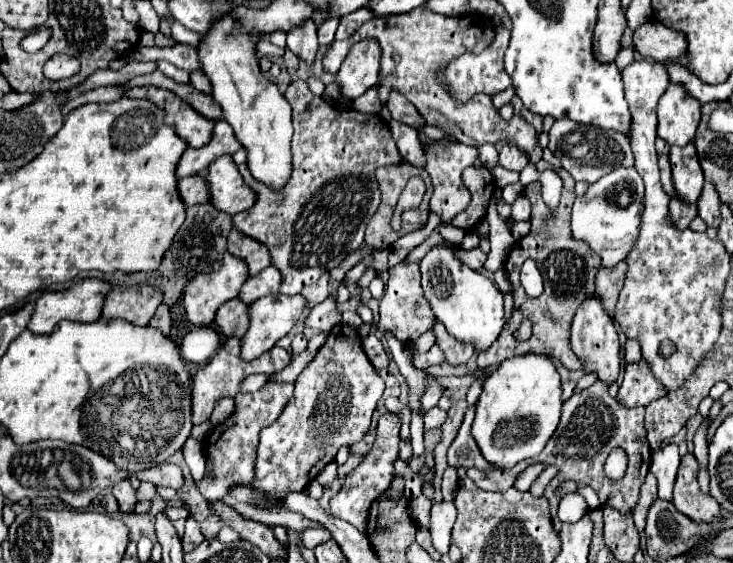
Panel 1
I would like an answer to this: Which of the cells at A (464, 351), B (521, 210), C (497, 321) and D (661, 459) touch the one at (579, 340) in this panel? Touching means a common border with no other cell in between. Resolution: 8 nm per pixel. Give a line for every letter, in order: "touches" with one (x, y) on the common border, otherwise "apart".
A: apart
B: apart
C: apart
D: apart

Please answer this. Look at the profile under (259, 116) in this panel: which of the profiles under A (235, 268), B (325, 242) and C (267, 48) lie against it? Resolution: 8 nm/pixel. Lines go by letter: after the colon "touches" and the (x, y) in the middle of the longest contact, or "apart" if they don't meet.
A: apart
B: touches (291, 155)
C: touches (254, 49)

